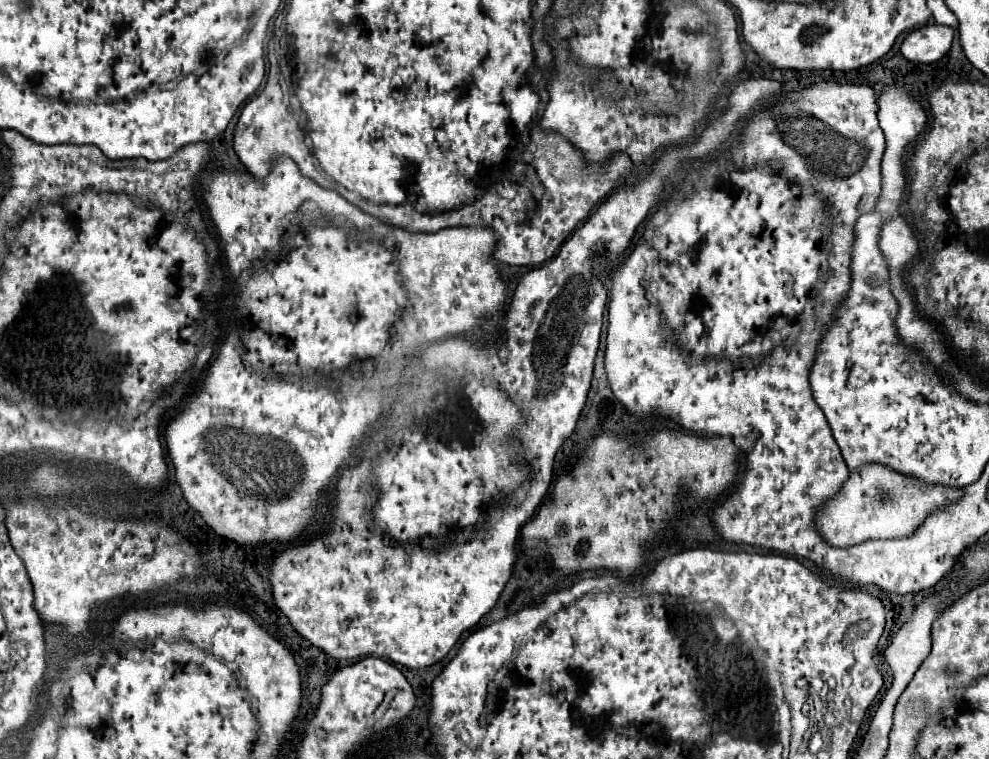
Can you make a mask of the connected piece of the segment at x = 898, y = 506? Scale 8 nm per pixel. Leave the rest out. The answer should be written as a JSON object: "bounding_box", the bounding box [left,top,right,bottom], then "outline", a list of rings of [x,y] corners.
{"bounding_box":[814,464,962,548],"outline":[[[864,464],[858,470],[852,470],[844,486],[818,510],[814,524],[818,534],[836,548],[848,548],[878,538],[904,538],[912,534],[926,516],[942,506],[958,502],[962,494],[962,488],[942,484],[926,486],[918,478],[900,474],[888,466]]]}

